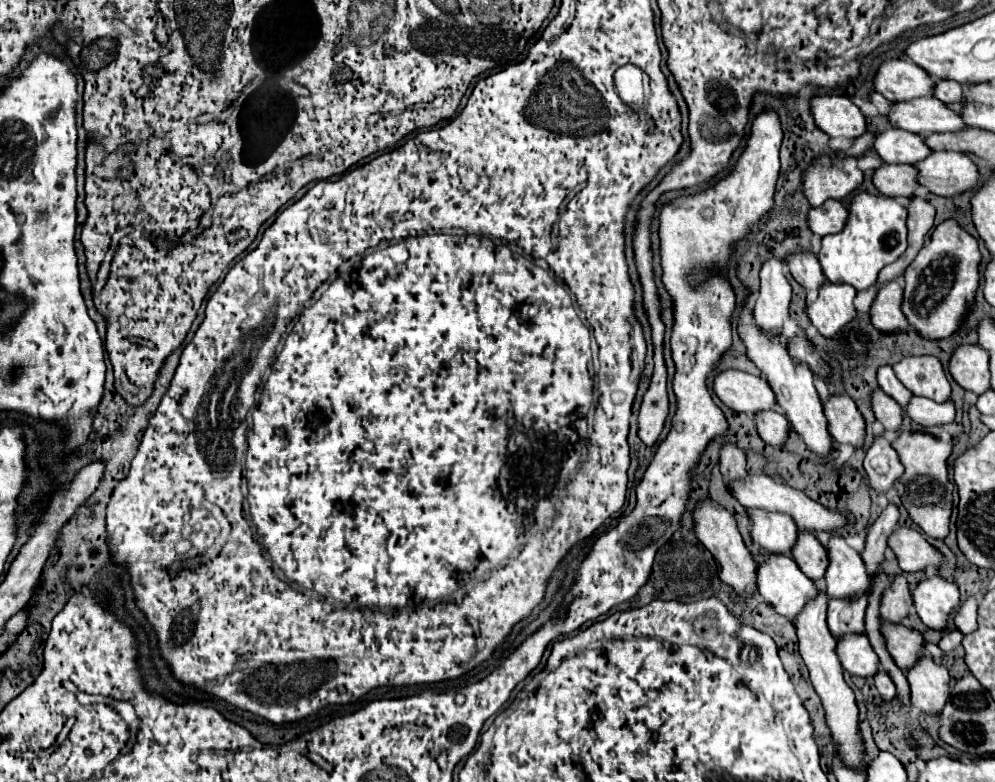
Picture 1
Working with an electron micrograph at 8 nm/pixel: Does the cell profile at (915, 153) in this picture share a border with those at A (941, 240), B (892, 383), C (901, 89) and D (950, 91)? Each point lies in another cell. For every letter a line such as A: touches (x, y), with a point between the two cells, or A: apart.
A: apart
B: apart
C: apart
D: apart

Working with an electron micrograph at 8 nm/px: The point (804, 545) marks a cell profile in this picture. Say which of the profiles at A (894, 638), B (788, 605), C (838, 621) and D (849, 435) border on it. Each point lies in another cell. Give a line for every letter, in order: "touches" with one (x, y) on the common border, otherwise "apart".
A: apart
B: touches (803, 570)
C: apart
D: apart

